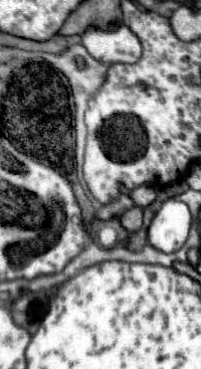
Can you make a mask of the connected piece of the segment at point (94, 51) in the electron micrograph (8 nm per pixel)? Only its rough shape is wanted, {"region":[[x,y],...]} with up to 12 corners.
{"region":[[124,24],[88,26],[82,44],[104,64],[134,64],[140,40]]}

